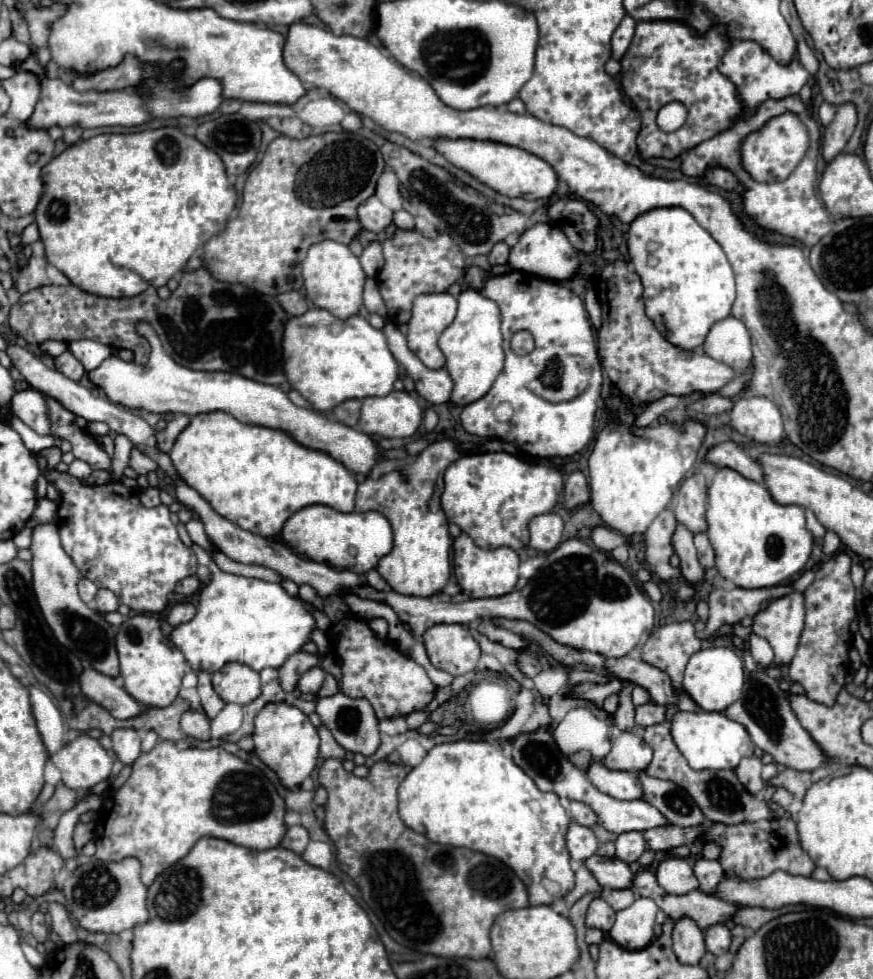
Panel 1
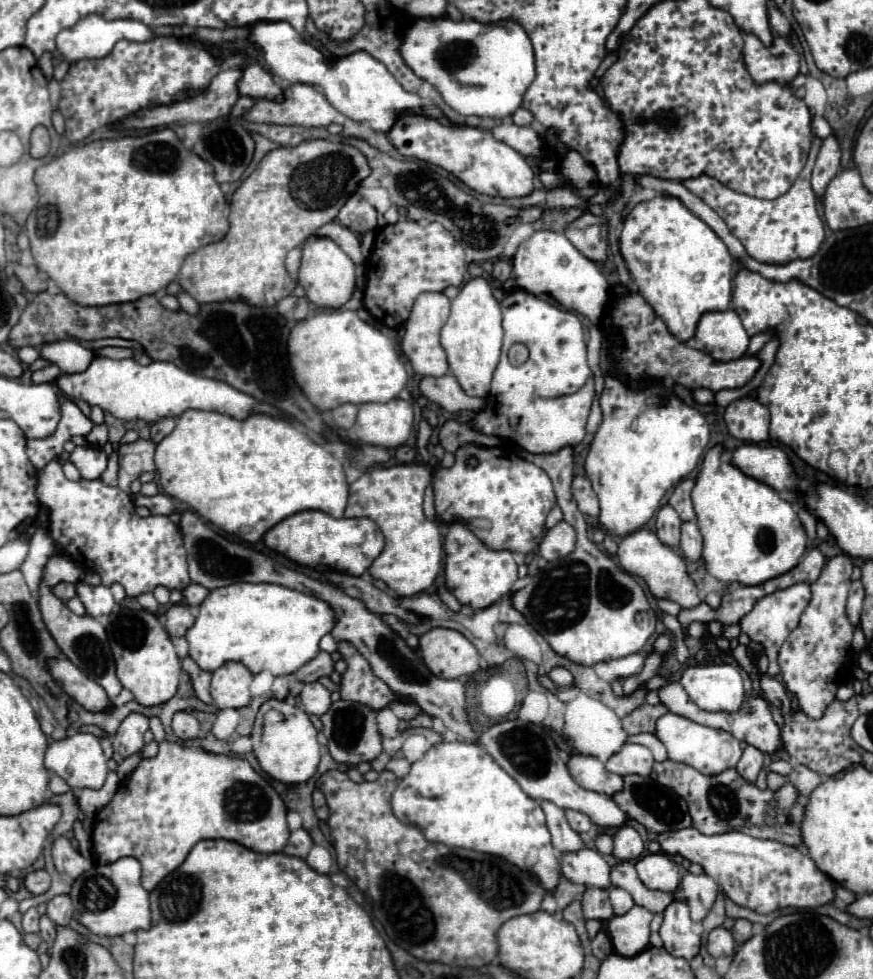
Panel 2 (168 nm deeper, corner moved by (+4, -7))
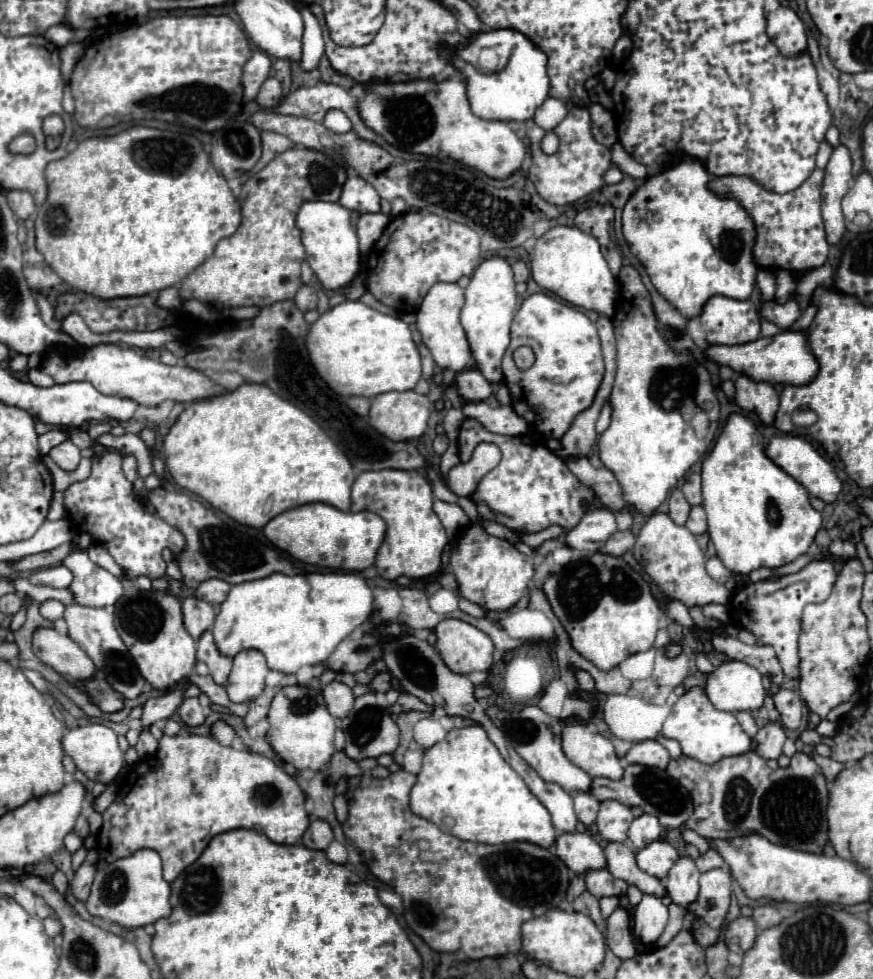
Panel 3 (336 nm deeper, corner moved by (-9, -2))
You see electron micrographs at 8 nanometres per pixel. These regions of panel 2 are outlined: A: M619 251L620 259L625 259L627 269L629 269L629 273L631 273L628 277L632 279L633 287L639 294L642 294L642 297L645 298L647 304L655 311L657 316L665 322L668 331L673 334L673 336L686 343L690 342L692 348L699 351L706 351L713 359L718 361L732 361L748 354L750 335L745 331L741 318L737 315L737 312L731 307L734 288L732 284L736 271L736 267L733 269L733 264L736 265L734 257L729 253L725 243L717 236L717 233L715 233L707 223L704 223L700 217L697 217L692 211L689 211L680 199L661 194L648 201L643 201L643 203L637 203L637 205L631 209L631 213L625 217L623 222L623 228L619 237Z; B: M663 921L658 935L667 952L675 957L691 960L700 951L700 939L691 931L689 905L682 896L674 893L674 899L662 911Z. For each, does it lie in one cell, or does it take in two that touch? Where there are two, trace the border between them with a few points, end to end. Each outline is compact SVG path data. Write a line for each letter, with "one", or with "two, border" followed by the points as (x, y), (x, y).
A: two, border (730, 307), (725, 310), (707, 310), (698, 319), (690, 342)
B: one

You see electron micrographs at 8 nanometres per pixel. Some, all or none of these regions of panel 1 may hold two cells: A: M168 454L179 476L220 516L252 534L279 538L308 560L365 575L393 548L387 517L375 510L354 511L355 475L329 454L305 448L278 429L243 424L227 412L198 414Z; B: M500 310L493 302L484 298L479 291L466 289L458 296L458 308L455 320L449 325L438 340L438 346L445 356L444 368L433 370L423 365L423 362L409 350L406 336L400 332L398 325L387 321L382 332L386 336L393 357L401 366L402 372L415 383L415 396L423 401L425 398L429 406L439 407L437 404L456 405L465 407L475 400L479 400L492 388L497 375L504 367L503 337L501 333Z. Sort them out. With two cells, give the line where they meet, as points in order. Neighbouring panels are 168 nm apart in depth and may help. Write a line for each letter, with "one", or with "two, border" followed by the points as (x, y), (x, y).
A: two, border (354, 511), (339, 511), (321, 503), (306, 505), (301, 507), (282, 526), (279, 537)
B: two, border (444, 366), (452, 381), (449, 397), (450, 403)

